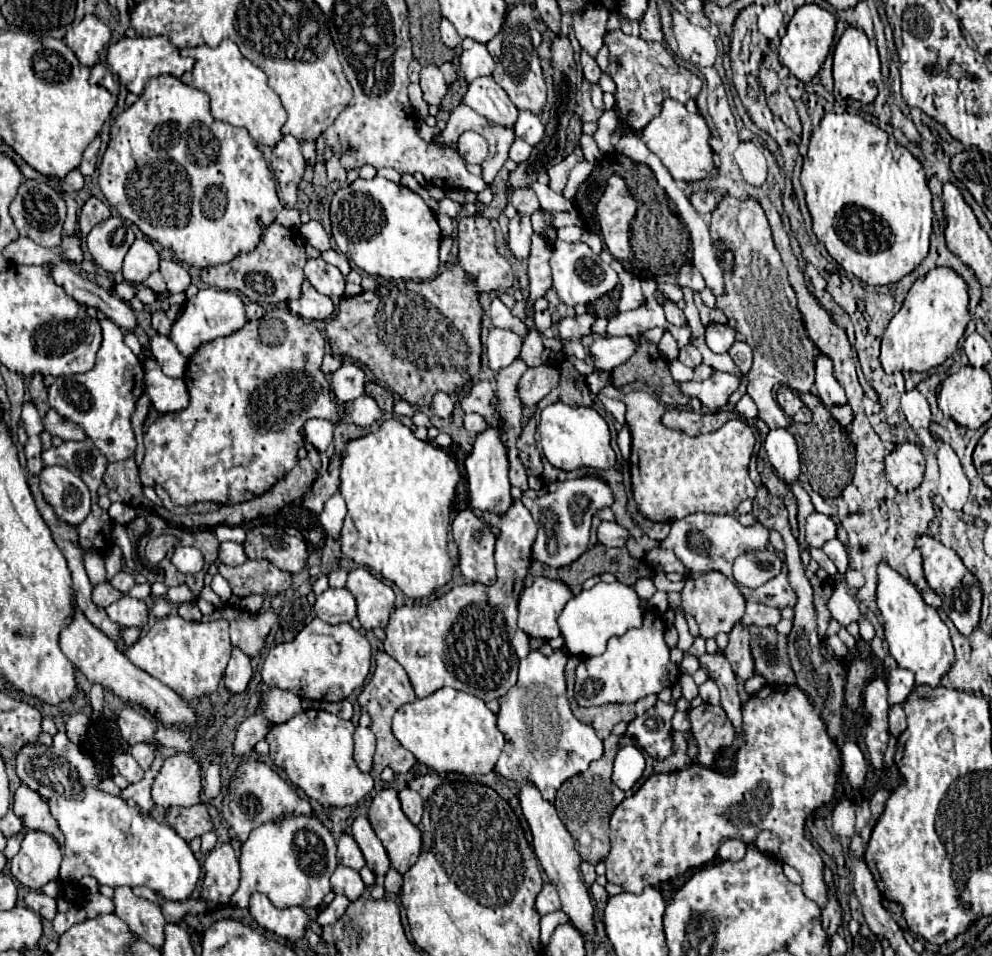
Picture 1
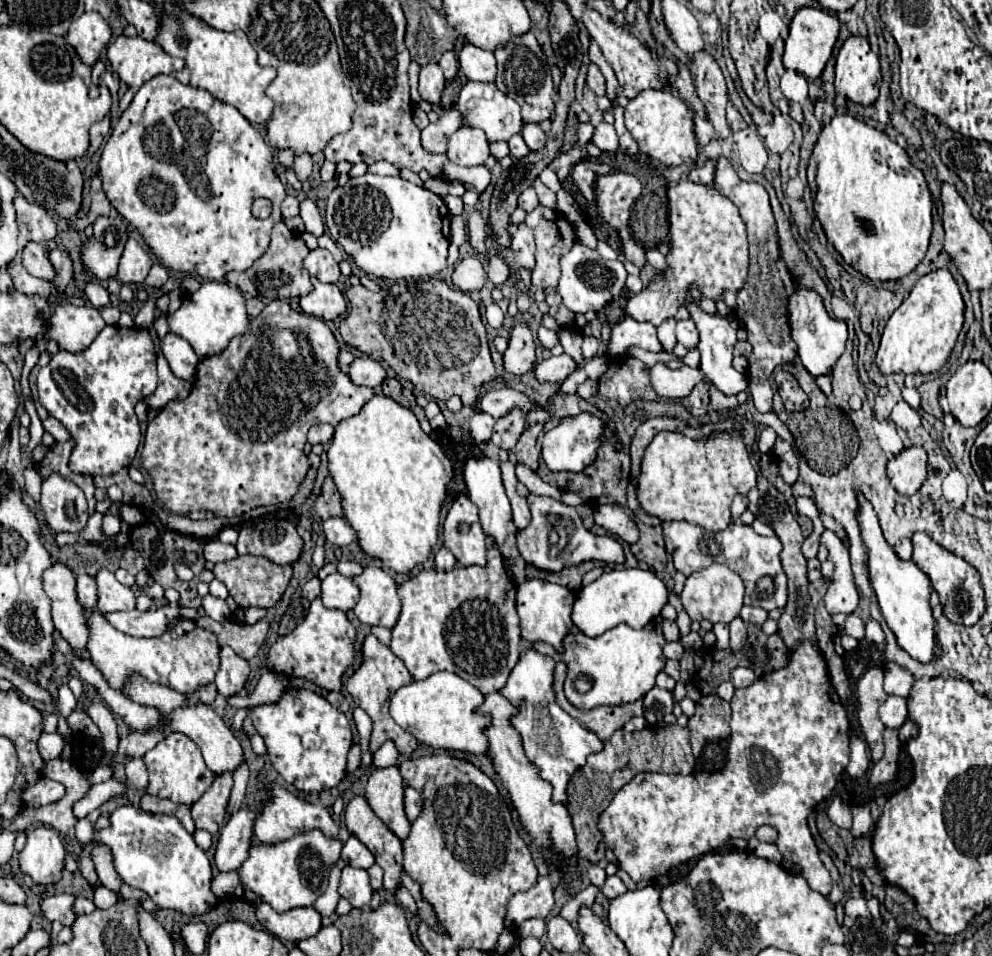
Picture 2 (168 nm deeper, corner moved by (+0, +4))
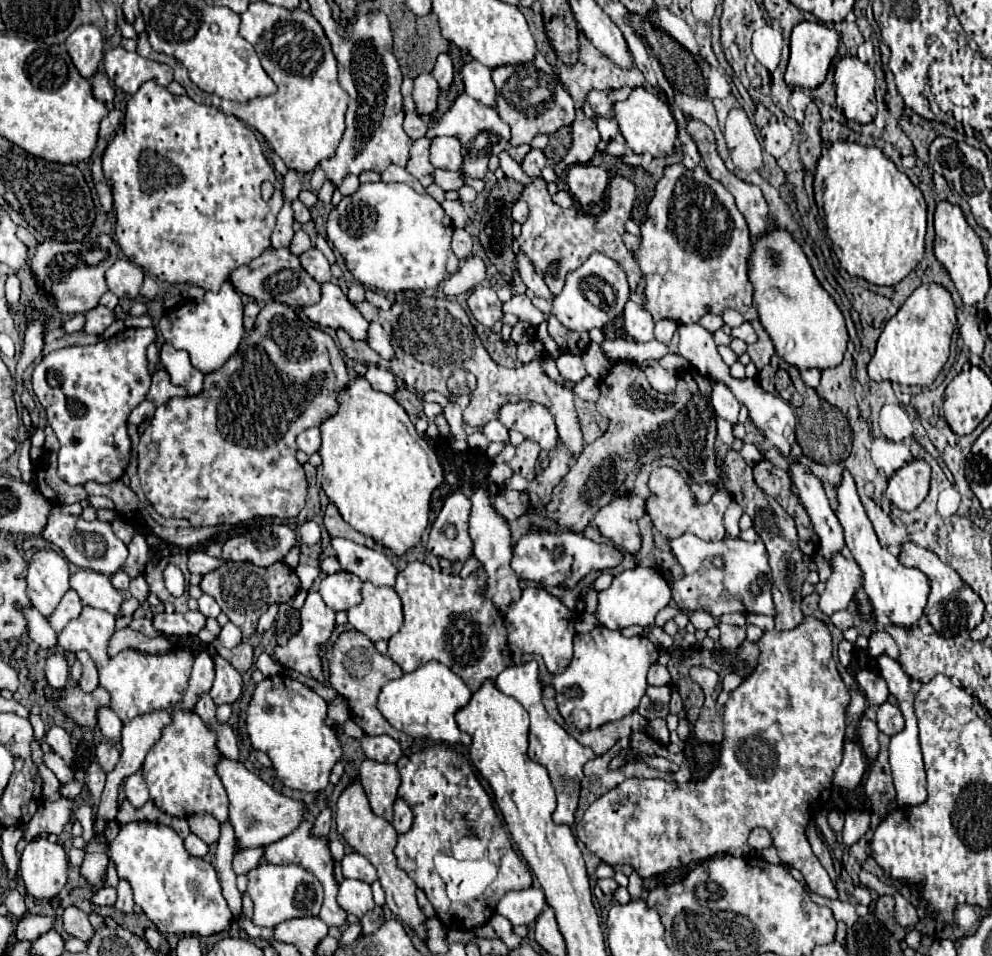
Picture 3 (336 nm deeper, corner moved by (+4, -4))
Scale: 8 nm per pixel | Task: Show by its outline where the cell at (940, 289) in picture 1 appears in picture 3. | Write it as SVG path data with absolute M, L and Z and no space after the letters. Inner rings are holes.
M941 284L919 286L899 312L885 324L877 350L869 362L869 378L875 382L897 382L903 386L927 386L941 372L949 358L949 344L955 330L955 304Z

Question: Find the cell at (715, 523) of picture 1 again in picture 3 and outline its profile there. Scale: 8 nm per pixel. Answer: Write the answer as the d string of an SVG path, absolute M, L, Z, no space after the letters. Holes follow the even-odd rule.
M683 534L669 540L671 552L685 570L685 576L673 582L673 600L683 610L703 608L713 616L743 612L743 614L765 614L775 616L771 598L771 568L767 550L761 540L749 544L741 538L723 538L719 542L705 542L693 534Z

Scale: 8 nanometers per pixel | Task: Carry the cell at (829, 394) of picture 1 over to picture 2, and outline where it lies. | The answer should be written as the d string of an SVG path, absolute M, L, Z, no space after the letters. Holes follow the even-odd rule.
M791 274L791 284L793 284L793 294L787 296L787 318L789 318L789 328L791 336L797 344L797 354L803 362L803 366L813 374L829 374L833 364L839 360L839 356L845 350L847 342L847 324L843 320L831 318L825 310L823 298L815 292L805 288L793 274Z

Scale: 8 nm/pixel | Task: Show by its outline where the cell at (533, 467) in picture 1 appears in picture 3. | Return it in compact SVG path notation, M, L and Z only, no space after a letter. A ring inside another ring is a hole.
M525 440L523 444L517 446L517 452L515 452L515 458L509 462L509 466L513 468L513 472L525 476L527 480L535 478L535 464L537 464L537 456L539 456L541 448L537 442L531 442L531 440Z

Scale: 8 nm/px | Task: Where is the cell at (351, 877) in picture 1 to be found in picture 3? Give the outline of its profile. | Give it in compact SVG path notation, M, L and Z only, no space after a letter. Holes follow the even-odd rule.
M343 880L339 884L337 902L345 912L355 914L357 918L361 918L365 912L375 908L375 902L371 896L371 886L367 882L359 882L359 880Z

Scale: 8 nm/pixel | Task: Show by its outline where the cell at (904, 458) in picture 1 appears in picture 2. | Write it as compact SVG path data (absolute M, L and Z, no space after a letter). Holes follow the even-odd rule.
M919 446L905 448L903 454L889 460L887 476L899 494L915 494L927 478L927 452Z

